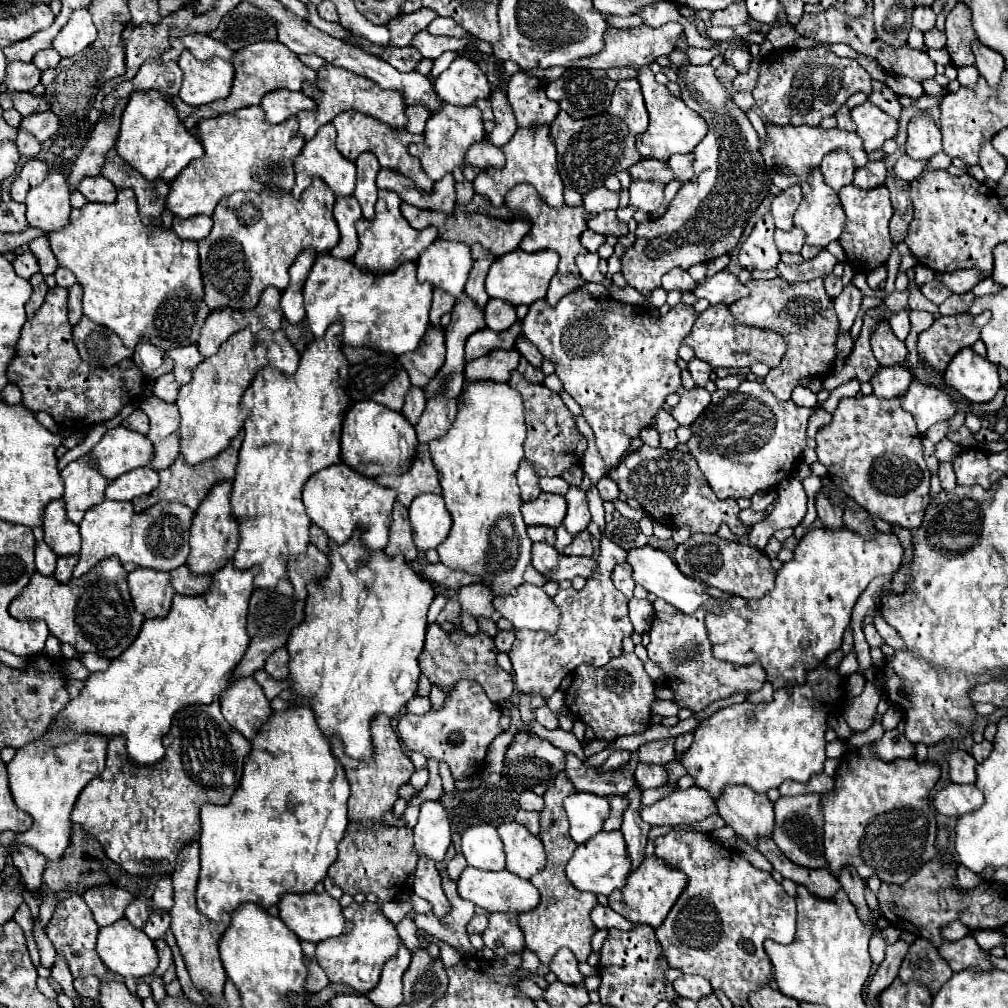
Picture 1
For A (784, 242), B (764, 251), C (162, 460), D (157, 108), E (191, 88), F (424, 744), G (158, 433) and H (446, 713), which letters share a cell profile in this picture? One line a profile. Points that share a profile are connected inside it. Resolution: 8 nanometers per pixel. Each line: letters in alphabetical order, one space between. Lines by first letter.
A
B
C G
D
E
F H

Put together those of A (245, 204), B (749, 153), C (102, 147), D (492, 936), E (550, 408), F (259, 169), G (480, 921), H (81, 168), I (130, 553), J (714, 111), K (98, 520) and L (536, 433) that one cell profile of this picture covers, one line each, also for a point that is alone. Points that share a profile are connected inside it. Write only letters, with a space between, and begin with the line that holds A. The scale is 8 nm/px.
A
B J
C H
D
E L
F
G
I K

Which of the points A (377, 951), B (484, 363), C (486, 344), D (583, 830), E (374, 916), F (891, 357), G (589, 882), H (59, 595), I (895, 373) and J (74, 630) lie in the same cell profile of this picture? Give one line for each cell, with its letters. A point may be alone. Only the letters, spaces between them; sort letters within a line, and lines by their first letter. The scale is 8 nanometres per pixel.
A E
B
C
D
F
G
H J
I

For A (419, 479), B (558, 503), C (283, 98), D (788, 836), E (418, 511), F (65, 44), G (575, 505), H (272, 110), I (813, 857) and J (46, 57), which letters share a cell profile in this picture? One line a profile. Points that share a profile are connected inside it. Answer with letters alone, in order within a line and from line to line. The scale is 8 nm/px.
A
B
C H
D I
E
F
G
J

